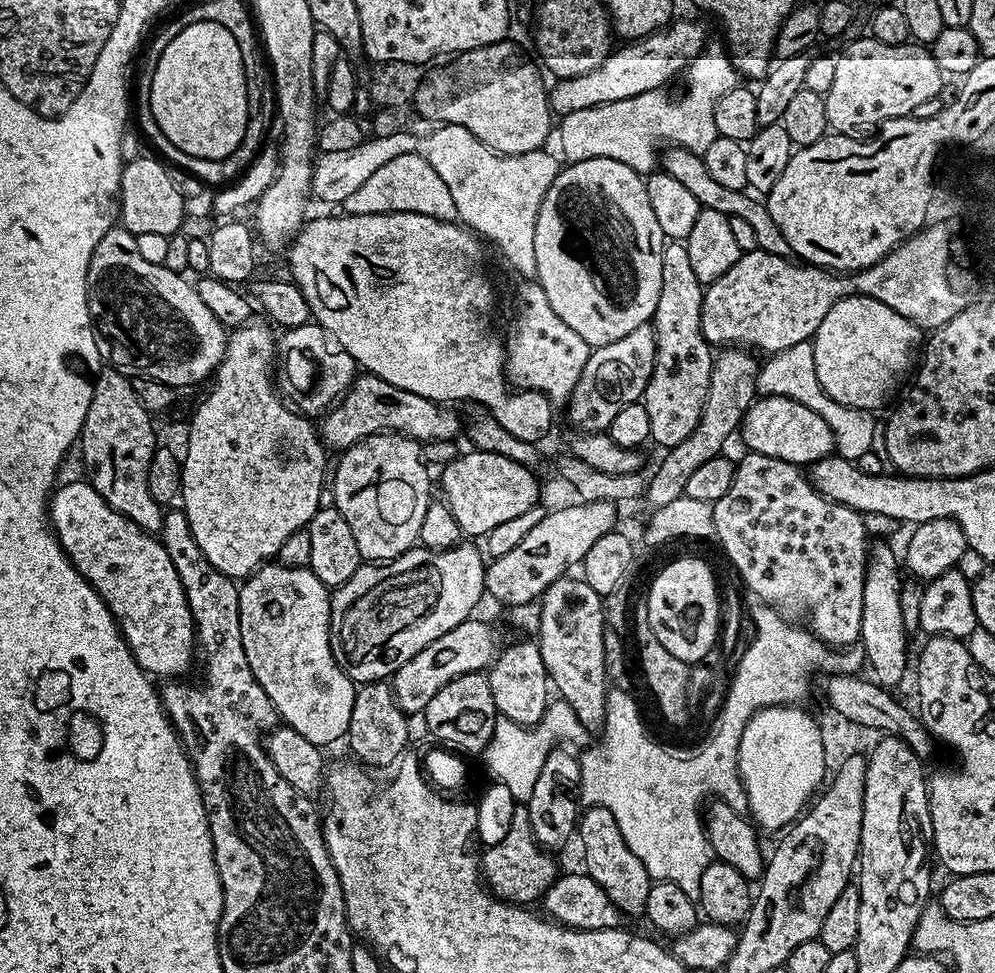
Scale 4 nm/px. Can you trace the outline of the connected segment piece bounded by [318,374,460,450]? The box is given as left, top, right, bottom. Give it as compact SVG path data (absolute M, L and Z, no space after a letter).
M371 374L357 375L351 388L335 406L319 417L318 435L325 449L343 450L372 436L375 432L403 432L417 442L424 440L452 440L460 428L460 420L454 413L442 410L434 400L427 400L413 392L402 390L390 382Z

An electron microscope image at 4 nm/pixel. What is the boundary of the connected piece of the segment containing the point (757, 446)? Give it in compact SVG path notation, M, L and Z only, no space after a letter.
M764 394L753 400L752 405L746 410L744 421L740 423L738 436L739 439L744 439L745 445L743 447L747 451L782 458L786 462L797 466L810 466L824 456L829 455L834 448L831 426L818 414L814 414L814 410L810 410L810 406L802 406L802 402L794 402L785 396Z

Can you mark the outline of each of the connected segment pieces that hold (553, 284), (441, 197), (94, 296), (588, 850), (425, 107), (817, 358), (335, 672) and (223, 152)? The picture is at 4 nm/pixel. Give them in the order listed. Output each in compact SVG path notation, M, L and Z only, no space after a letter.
M590 158L588 161L574 162L561 167L556 173L550 190L546 190L546 198L538 210L538 222L534 230L534 273L535 279L546 290L546 298L550 298L550 306L554 306L554 314L578 334L593 349L606 346L610 342L618 342L618 338L626 338L630 330L638 330L638 326L649 323L656 315L658 298L662 294L662 266L664 265L664 245L666 238L662 234L662 226L658 226L658 218L654 218L654 209L650 206L650 194L645 177L630 166L623 165L613 158Z
M418 152L404 153L386 162L344 200L342 208L347 215L352 216L398 212L422 214L426 217L438 218L440 221L455 221L458 218L454 198L451 197L446 182L443 182L438 172Z
M113 226L106 234L102 234L98 246L94 246L94 254L90 258L90 266L88 267L88 309L90 310L92 333L96 336L100 359L107 362L111 367L120 369L125 374L148 376L151 380L169 384L174 390L180 390L187 384L196 384L199 380L206 379L205 381L207 381L224 361L230 339L229 329L214 315L210 306L206 306L206 302L202 302L202 298L198 298L198 290L191 279L189 281L183 280L178 273L171 272L170 269L163 268L162 265L155 264L152 260L147 260L140 253L140 244L141 241L131 232L125 230L123 226Z
M595 806L587 809L588 813L582 816L582 832L584 828L584 864L589 876L602 886L606 898L616 907L616 911L625 916L644 916L646 898L650 887L650 874L646 866L642 866L630 850L630 846L620 836L612 815L602 808Z
M503 40L459 53L452 62L451 68L432 68L415 90L411 105L424 119L432 121L432 124L465 126L488 148L506 156L539 151L545 145L543 142L550 132L551 124L553 127L554 118L541 69L534 60L532 62L510 40Z
M855 295L844 297L832 307L830 314L822 318L816 335L811 341L814 350L814 366L822 390L826 390L826 394L830 394L834 402L844 404L848 408L879 410L878 408L887 402L888 395L904 379L905 381L909 379L922 348L922 332L913 320L907 320L905 316L898 314L890 306L869 296Z
M265 562L247 577L239 585L240 589L240 629L242 630L242 646L246 650L246 662L250 662L250 670L254 670L254 678L258 678L258 682L262 686L262 690L266 690L266 694L270 698L270 702L275 705L279 719L283 721L289 728L293 728L298 734L302 734L302 738L306 738L311 744L317 746L325 746L324 744L332 744L335 740L343 741L345 739L348 727L350 726L350 714L354 710L354 702L356 701L357 685L348 677L347 671L342 667L341 661L332 653L332 640L334 644L334 636L328 631L334 628L334 600L330 595L328 585L323 584L312 572L312 569L305 566L303 568L295 568L294 566L286 566L279 562Z
M205 20L179 31L157 60L149 108L162 134L178 150L217 162L234 155L248 132L248 116L250 120L248 79L234 34Z

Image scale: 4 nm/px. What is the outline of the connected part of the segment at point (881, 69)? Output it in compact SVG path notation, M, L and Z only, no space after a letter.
M871 38L856 40L845 46L844 53L836 56L834 82L824 96L829 129L836 134L852 134L860 130L856 128L864 128L867 124L879 126L893 116L911 116L922 102L941 95L943 79L938 62L927 47L915 42L890 46Z

